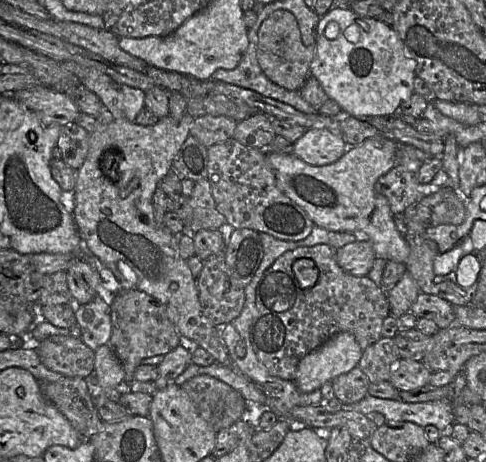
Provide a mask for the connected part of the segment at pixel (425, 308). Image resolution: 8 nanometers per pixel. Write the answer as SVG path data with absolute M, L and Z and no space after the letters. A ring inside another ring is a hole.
M421 292L412 304L410 311L416 318L433 320L440 330L456 323L453 306L436 295Z

